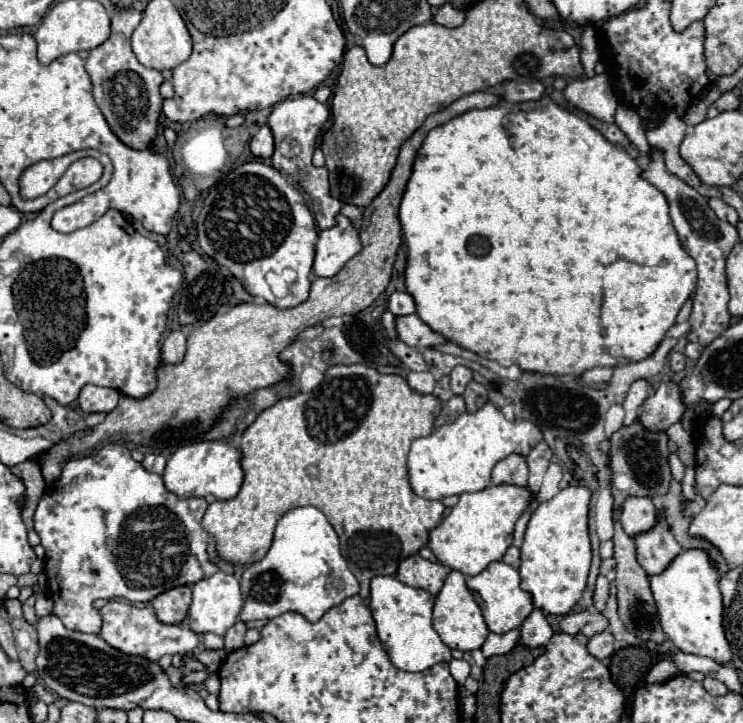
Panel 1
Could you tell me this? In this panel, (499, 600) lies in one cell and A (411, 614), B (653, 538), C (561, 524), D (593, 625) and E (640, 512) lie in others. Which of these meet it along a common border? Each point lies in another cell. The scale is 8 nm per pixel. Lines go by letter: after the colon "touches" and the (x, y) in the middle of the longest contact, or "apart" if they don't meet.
A: apart
B: apart
C: touches (525, 590)
D: apart
E: apart

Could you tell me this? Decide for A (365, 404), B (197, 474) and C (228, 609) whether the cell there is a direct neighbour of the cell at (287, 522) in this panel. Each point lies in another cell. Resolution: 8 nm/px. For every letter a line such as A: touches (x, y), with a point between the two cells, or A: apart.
A: touches (333, 530)
B: apart
C: touches (242, 595)

